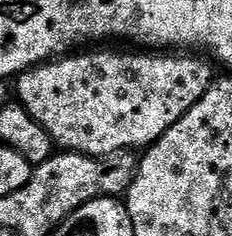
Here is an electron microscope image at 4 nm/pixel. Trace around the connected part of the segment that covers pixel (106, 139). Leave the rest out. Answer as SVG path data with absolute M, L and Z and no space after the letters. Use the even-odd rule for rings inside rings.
M91 48L88 54L72 52L18 75L17 101L33 120L37 120L37 124L41 124L41 128L45 128L45 132L49 132L60 151L105 159L111 154L135 152L152 146L205 96L213 81L212 63L203 56L190 58L187 52L148 52L143 48L103 49L107 48Z

